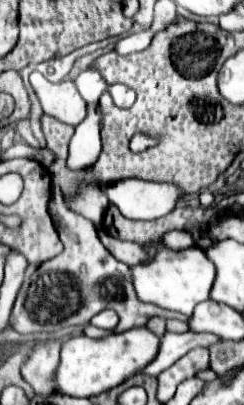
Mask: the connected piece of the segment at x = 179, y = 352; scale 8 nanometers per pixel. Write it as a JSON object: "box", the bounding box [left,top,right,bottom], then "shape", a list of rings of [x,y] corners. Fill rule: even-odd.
{"box":[142,332,222,376],"shape":[[[166,332],[162,336],[162,344],[160,344],[160,352],[156,356],[156,360],[152,364],[148,364],[142,372],[150,374],[150,376],[158,376],[162,370],[170,368],[180,356],[184,356],[186,352],[202,346],[208,348],[216,342],[220,342],[222,338],[216,334],[194,334],[194,332],[184,332],[184,334],[172,334]]]}

